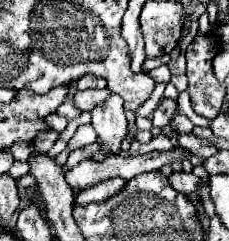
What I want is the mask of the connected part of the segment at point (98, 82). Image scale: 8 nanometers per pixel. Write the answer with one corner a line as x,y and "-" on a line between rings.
86,74
77,80
76,86
78,90
84,90
87,88
104,88
107,86
107,81
102,77

